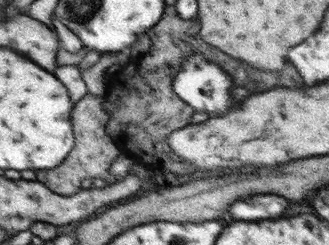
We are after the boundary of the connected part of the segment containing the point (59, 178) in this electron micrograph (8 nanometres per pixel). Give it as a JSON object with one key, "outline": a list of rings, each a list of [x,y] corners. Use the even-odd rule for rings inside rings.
{"outline":[[[88,93],[88,96],[76,106],[76,112],[72,118],[72,122],[76,126],[76,150],[72,150],[72,158],[68,158],[68,162],[64,162],[64,166],[60,166],[56,170],[38,172],[38,180],[56,194],[64,196],[78,194],[82,189],[82,180],[86,180],[86,178],[110,179],[110,166],[122,151],[112,142],[112,138],[106,132],[110,114],[102,108],[102,101],[101,97]]]}

